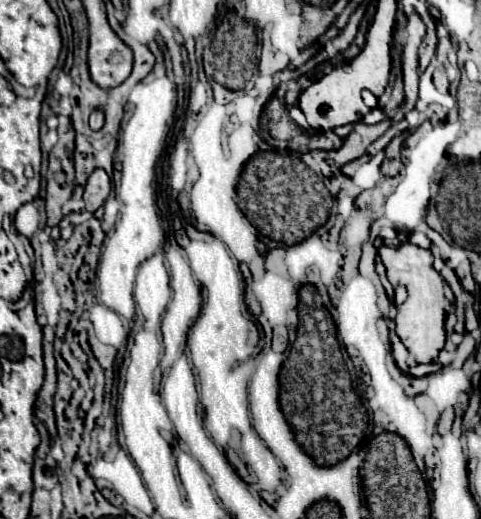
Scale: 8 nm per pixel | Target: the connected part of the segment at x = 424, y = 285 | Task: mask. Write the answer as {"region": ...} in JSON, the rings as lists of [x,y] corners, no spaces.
{"region":[[[382,239],[384,245],[378,247],[378,255],[386,267],[388,281],[396,288],[399,284],[406,285],[408,289],[408,301],[398,307],[396,313],[396,333],[406,345],[410,359],[414,363],[432,363],[440,349],[444,347],[444,319],[446,311],[450,309],[450,303],[444,297],[444,279],[440,273],[432,269],[432,253],[428,249],[422,249],[410,241],[396,239]]]}

